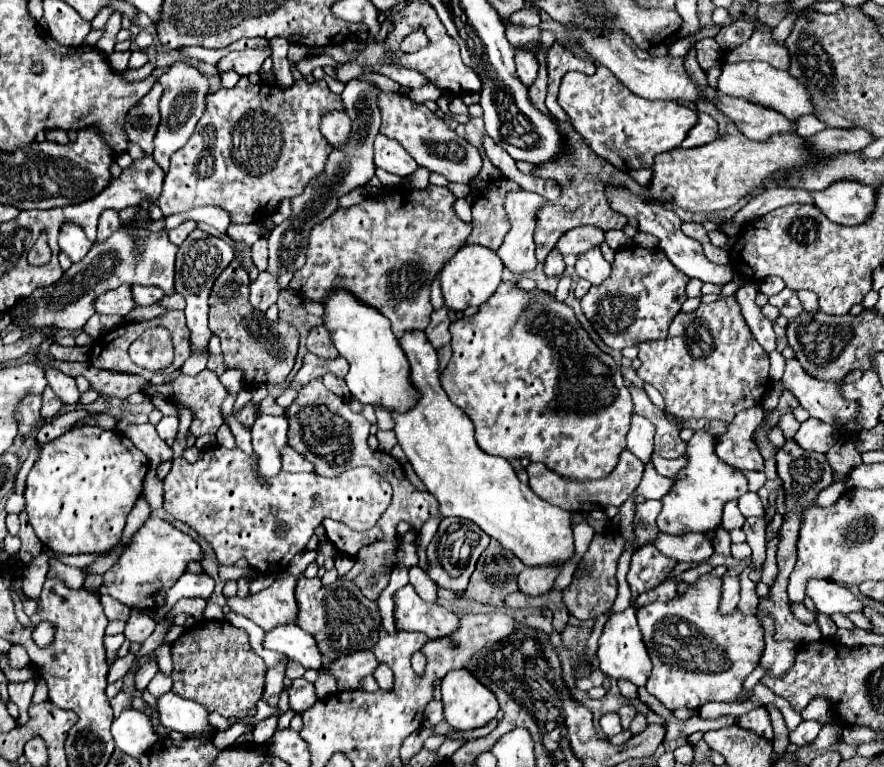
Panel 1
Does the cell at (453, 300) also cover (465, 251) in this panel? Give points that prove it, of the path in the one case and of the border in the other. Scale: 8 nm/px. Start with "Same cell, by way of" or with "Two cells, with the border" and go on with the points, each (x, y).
Same cell, by way of (457, 294)

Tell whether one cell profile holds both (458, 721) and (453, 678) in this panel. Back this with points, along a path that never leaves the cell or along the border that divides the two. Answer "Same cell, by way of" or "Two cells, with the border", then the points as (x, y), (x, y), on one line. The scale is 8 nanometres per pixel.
Same cell, by way of (460, 697)

